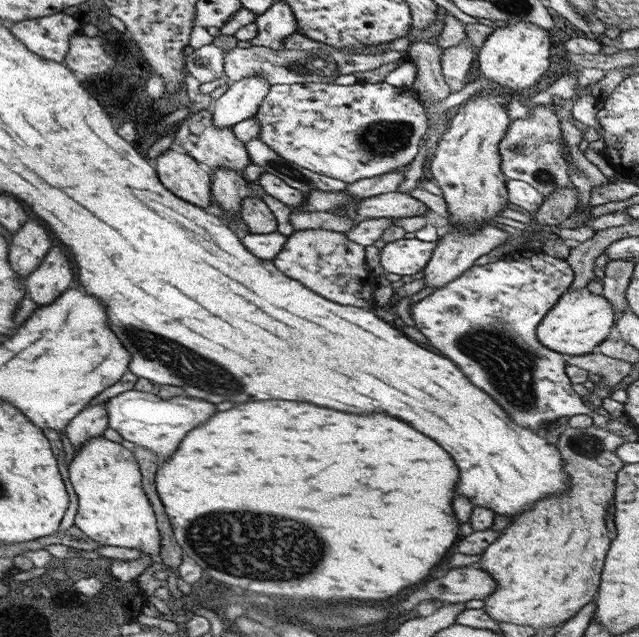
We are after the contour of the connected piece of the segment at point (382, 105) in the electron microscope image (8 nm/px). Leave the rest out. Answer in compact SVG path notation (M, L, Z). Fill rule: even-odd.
M361 81L351 86L318 82L271 85L254 120L259 129L258 140L277 156L315 174L346 183L405 168L415 158L419 140L427 128L424 110L411 87L394 88L383 81L375 84Z

